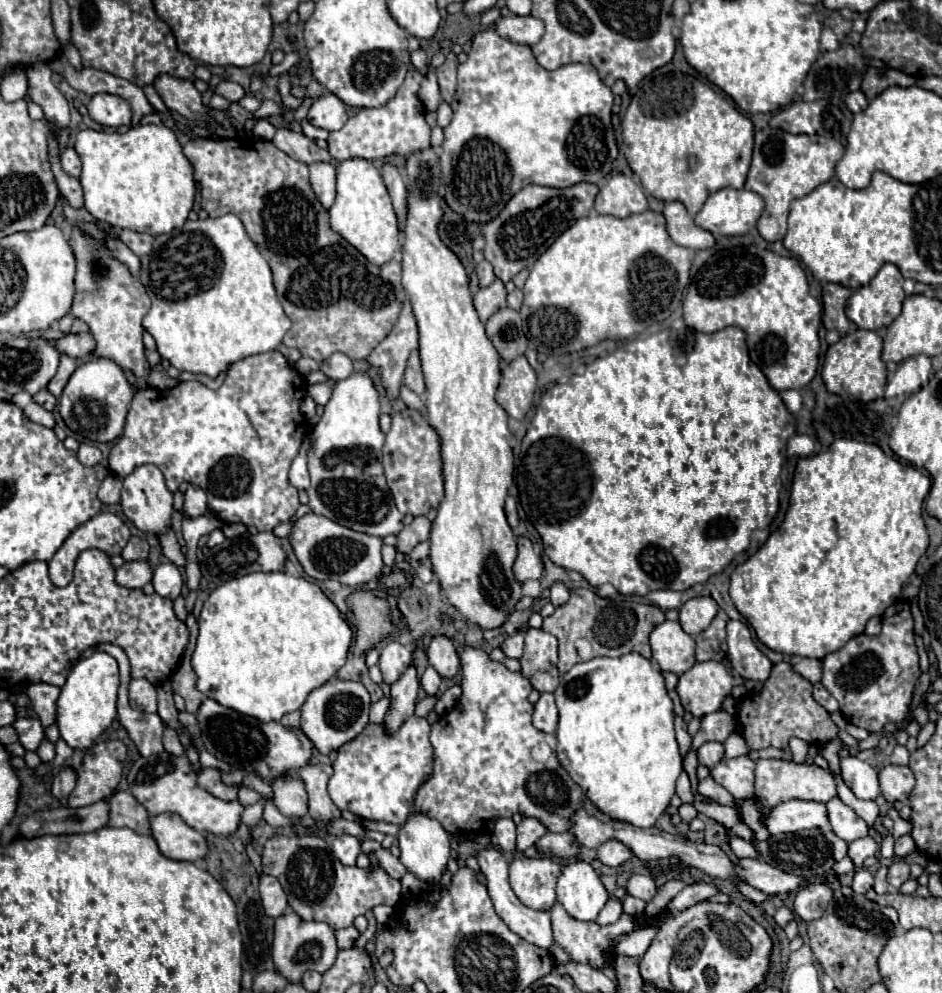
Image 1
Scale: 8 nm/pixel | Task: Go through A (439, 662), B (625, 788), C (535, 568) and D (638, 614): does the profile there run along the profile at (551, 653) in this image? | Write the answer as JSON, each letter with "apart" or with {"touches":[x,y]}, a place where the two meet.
{"A":"apart","B":{"touches":[559,682]},"C":"apart","D":{"touches":[557,642]}}

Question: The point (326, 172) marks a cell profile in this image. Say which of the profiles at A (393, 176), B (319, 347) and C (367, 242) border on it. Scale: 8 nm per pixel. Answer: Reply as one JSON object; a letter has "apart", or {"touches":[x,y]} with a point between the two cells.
{"A":"apart","B":{"touches":[314,192]},"C":{"touches":[335,186]}}

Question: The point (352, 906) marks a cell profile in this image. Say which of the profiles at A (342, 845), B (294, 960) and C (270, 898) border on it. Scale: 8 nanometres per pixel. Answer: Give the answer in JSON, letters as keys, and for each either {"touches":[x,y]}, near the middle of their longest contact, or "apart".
{"A":{"touches":[338,858]},"B":{"touches":[311,920]},"C":{"touches":[281,886]}}

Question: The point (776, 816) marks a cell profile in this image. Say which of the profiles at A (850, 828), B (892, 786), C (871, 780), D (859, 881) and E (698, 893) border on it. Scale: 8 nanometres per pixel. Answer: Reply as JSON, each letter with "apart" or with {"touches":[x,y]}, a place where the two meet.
{"A":{"touches":[827,815]},"B":"apart","C":"apart","D":"apart","E":"apart"}

